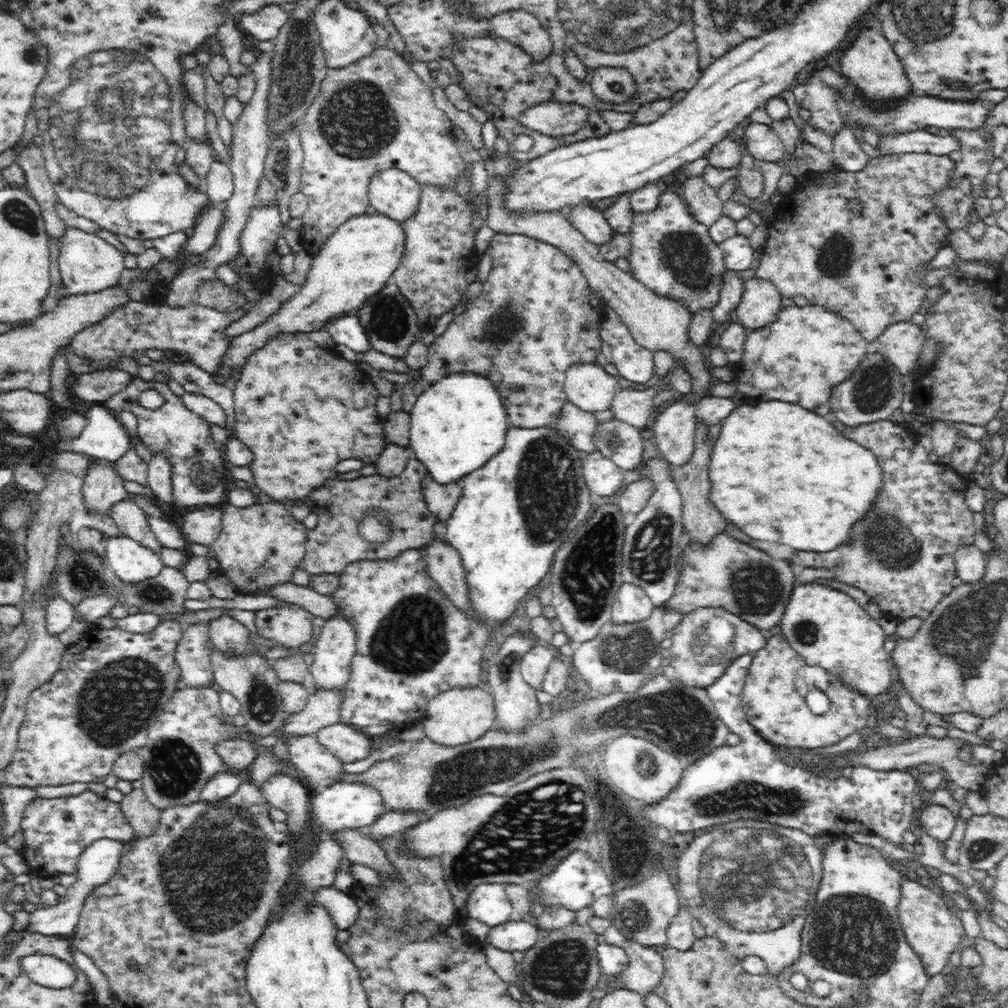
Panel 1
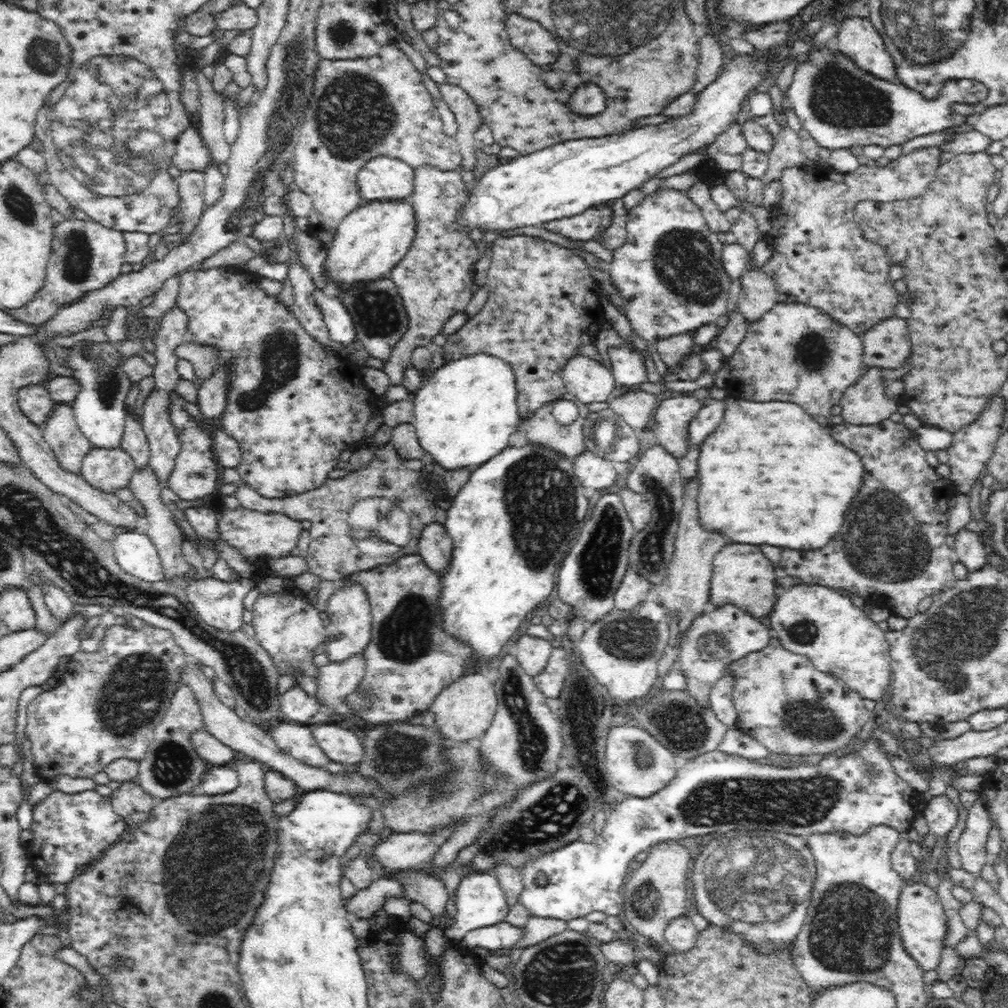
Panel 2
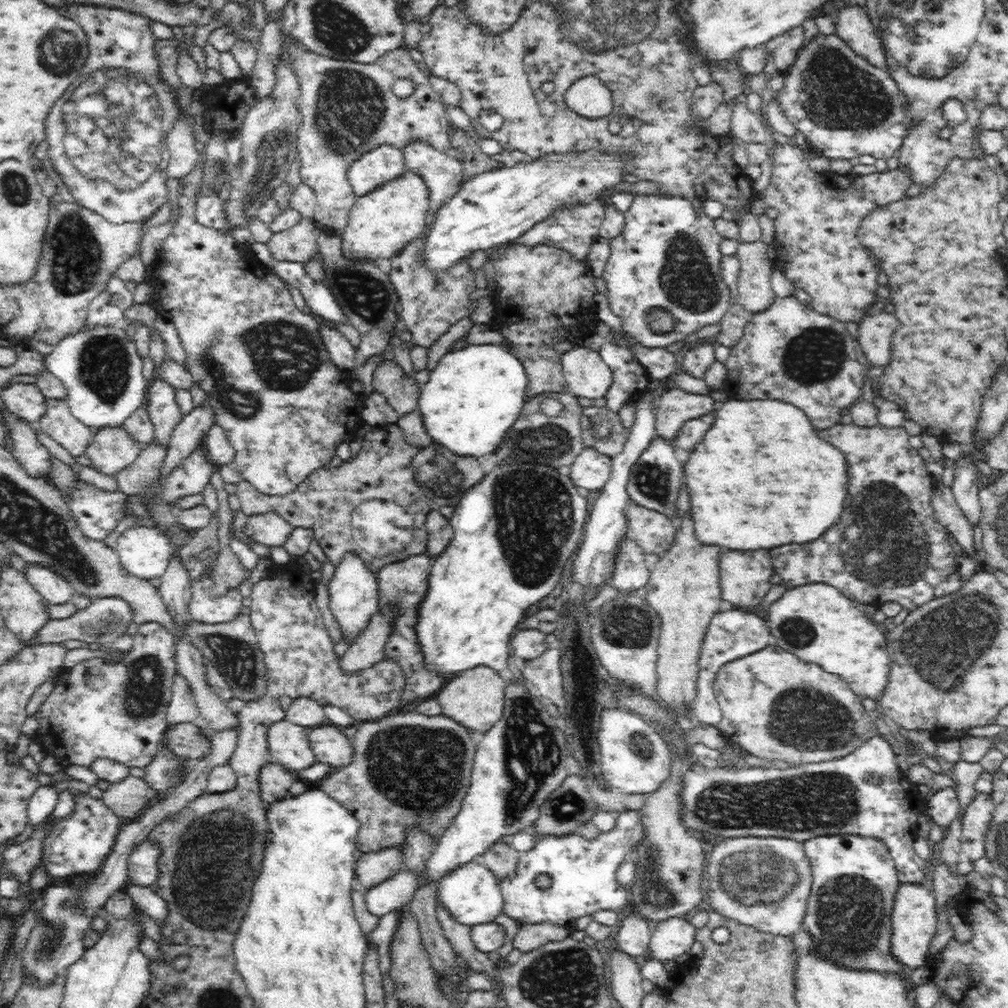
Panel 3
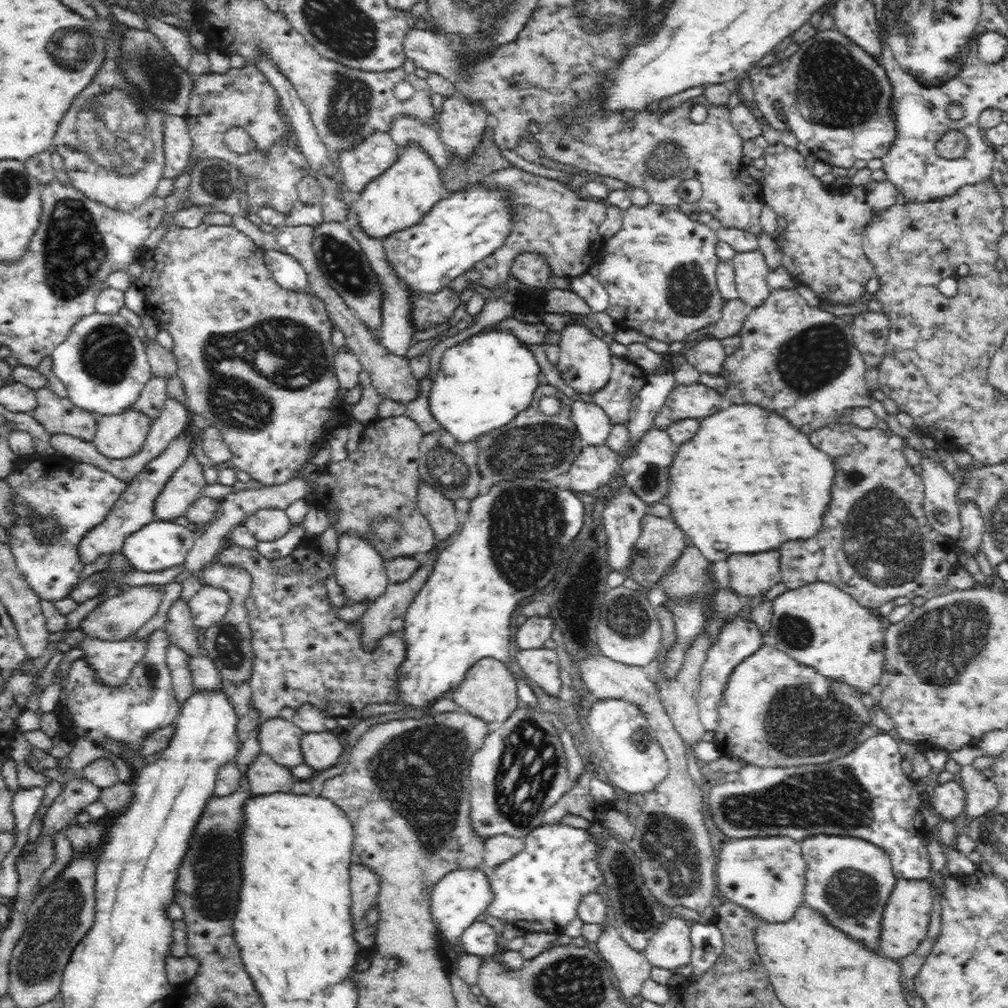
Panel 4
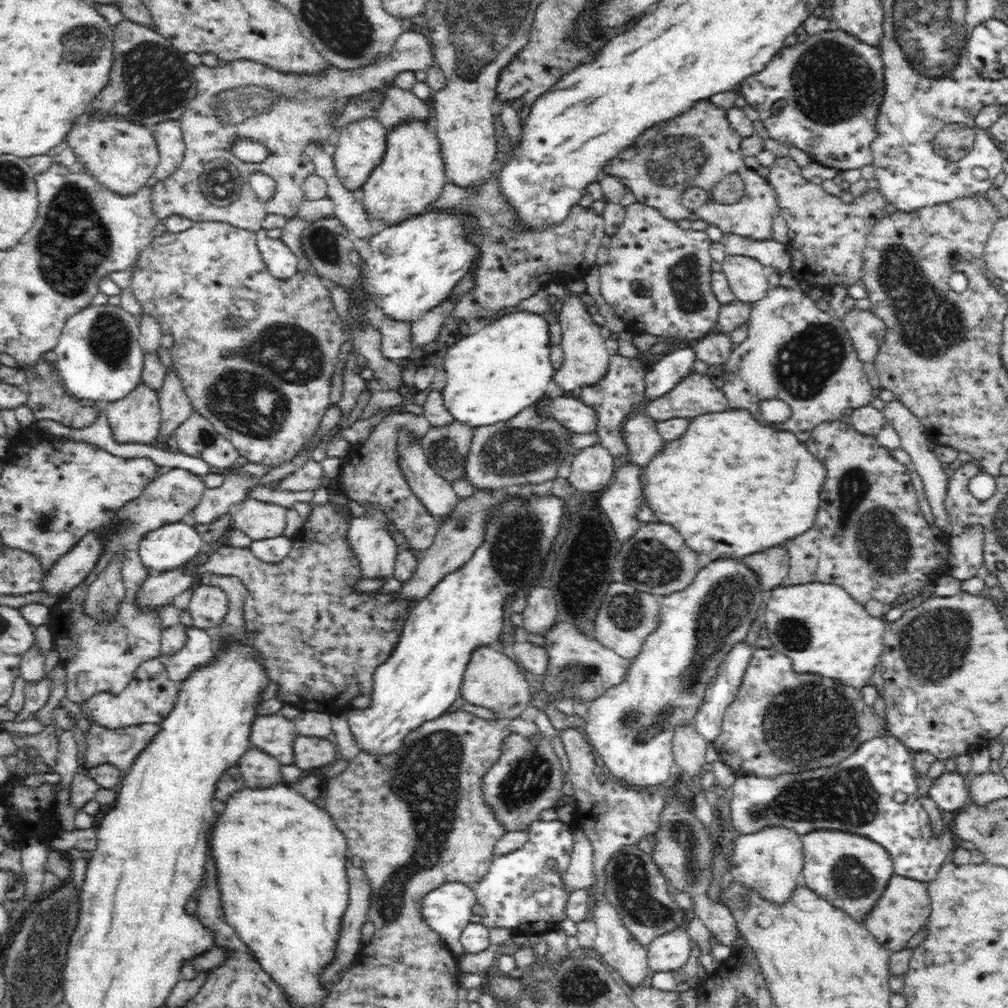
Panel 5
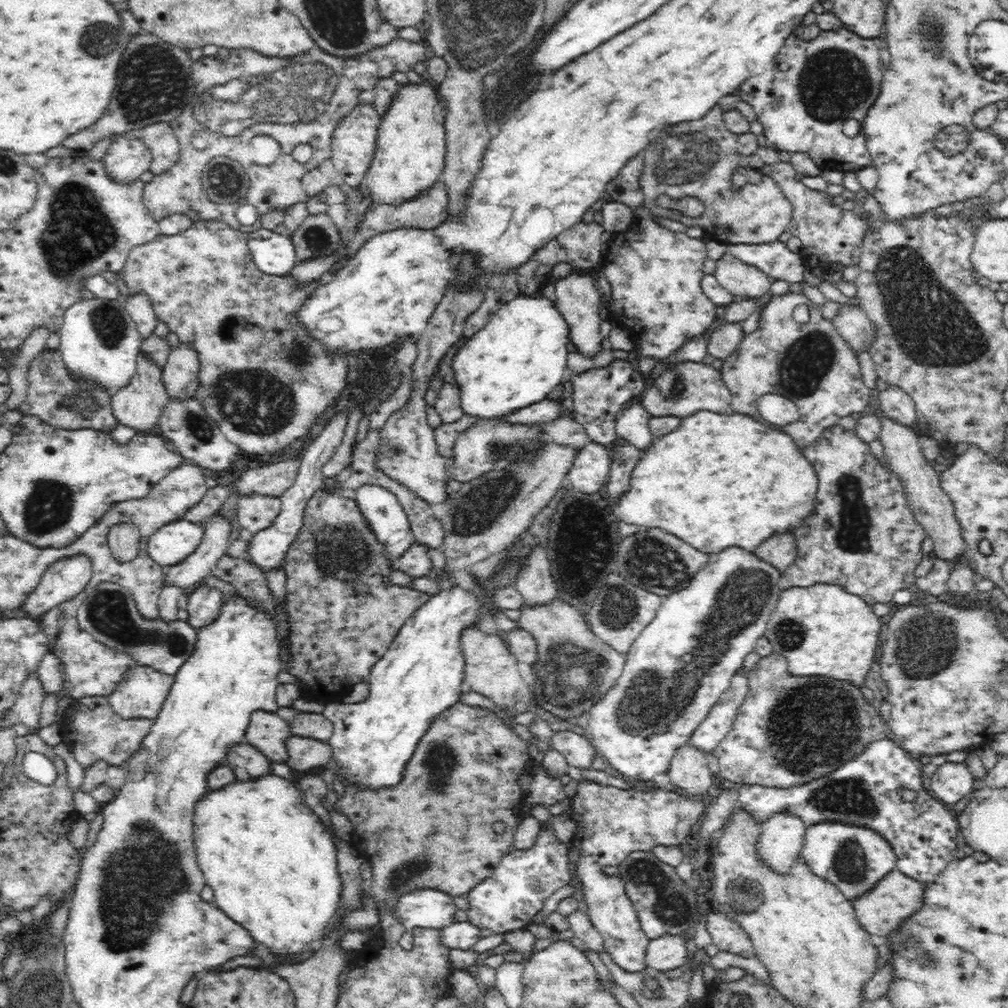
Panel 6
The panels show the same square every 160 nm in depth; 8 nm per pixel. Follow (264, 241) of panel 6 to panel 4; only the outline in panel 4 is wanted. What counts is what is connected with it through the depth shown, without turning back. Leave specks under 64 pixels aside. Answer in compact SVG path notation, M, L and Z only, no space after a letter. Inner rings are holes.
M270 249L264 250L264 261L276 282L288 290L302 291L308 288L306 273L301 264L291 255Z

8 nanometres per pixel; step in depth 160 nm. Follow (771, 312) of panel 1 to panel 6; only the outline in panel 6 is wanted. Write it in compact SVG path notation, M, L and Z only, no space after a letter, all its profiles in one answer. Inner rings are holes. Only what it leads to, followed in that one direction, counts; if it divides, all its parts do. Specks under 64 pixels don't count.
M728 252L716 261L713 275L720 286L739 300L752 298L762 301L769 296L770 277L755 266L744 264Z

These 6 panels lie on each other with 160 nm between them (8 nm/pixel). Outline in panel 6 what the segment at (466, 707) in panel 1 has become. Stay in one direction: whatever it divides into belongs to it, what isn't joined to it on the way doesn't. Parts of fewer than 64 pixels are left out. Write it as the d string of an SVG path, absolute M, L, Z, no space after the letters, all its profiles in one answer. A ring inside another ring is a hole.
M476 622L460 631L460 642L465 658L463 678L466 679L471 690L491 699L512 719L526 712L530 708L530 703L534 702L532 688L522 679L522 674L518 669L519 660L511 653L507 642L504 643L504 640L500 638L500 632L486 634L486 632L482 632L480 624Z

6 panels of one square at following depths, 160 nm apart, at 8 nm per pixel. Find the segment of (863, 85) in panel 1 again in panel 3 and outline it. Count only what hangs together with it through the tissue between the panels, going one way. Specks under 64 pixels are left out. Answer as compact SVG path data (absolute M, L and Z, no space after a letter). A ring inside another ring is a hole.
M844 6L838 10L836 34L872 65L886 68L885 50L876 36L868 11L862 6Z

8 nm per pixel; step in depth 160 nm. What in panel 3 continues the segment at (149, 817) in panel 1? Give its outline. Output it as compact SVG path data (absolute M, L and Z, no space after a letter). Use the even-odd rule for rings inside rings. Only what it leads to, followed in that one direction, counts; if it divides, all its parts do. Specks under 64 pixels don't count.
M128 775L122 782L109 783L101 801L123 821L137 820L156 794L144 778Z

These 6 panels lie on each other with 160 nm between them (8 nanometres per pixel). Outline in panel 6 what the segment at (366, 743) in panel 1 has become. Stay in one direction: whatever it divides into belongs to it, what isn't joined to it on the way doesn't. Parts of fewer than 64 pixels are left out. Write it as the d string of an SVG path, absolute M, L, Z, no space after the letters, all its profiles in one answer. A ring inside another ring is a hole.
M290 735L285 742L288 758L285 759L292 771L304 772L331 762L332 749L327 742Z

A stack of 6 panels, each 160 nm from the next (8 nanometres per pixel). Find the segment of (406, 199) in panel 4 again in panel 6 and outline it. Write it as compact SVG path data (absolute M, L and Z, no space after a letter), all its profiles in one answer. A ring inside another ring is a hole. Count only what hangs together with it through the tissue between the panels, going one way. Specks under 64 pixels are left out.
M424 77L420 84L399 84L399 87L378 123L375 153L365 174L368 196L372 197L373 202L394 204L413 199L420 191L434 186L445 165L446 111L444 101L439 95L438 85Z

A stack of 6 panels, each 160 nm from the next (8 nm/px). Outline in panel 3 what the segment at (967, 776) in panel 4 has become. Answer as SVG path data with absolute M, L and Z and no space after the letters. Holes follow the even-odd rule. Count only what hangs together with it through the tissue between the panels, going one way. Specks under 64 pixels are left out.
M977 792L962 814L961 852L972 862L985 857L985 836L990 826L994 799L991 794Z

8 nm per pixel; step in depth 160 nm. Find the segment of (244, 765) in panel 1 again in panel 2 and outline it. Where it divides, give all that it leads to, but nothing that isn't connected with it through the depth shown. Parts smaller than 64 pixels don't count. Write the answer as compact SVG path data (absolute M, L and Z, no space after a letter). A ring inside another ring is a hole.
M204 728L192 731L189 734L189 741L197 757L211 766L231 764L238 756L234 750L228 748Z

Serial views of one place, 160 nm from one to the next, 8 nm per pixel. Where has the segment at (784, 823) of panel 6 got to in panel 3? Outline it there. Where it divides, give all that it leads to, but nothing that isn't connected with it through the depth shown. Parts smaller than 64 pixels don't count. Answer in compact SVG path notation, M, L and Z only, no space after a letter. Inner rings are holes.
M778 837L726 838L708 854L705 874L708 909L772 936L788 938L802 928L813 877L803 843Z

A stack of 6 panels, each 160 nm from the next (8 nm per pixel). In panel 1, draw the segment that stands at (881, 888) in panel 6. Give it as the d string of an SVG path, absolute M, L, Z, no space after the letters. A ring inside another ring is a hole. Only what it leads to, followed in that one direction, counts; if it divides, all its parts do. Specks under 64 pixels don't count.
M907 877L902 883L898 917L908 944L921 959L926 972L932 977L951 970L948 962L956 946L965 942L965 930L961 920L952 912L947 896Z

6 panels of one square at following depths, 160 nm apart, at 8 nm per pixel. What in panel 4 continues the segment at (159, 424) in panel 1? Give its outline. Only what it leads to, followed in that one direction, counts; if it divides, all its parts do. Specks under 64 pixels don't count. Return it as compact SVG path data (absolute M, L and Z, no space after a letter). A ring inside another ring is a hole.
M193 456L170 476L159 490L154 502L154 517L157 521L170 521L185 516L200 498L206 486L203 467Z

